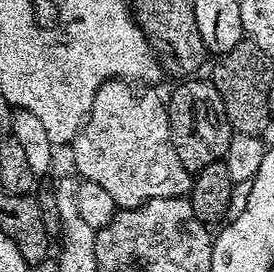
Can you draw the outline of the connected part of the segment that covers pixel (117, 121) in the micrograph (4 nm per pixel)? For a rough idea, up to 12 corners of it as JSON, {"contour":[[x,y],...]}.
{"contour":[[107,79],[70,144],[120,209],[187,196],[165,100]]}

